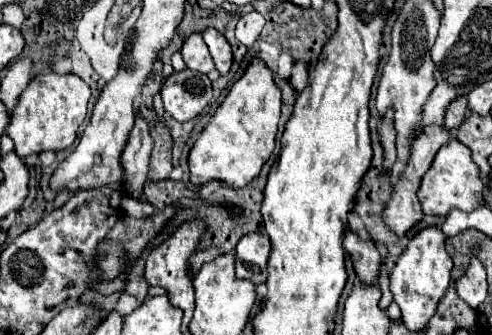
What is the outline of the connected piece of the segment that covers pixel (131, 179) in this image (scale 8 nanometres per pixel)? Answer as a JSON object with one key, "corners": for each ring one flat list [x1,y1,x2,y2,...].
{"corners":[[135,110,135,126,129,134,129,142,121,156,121,164,125,168,123,190,135,198,139,198,143,184,147,180,151,150,153,150,153,138,149,134,149,126,145,124,145,118]]}

